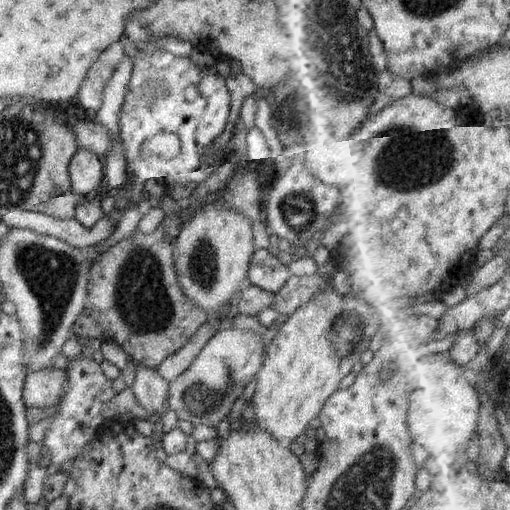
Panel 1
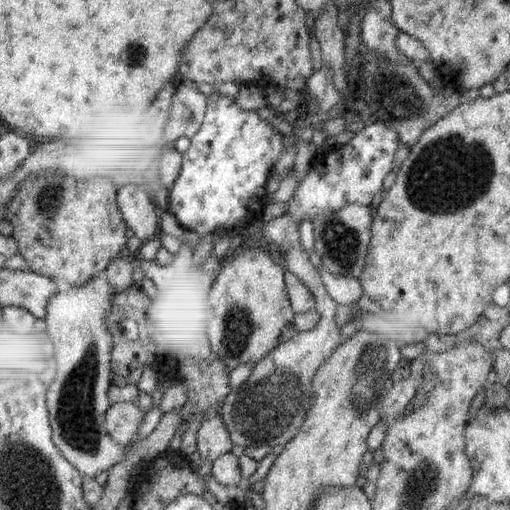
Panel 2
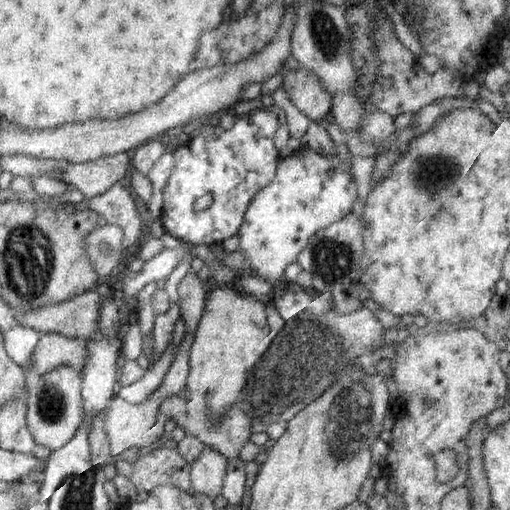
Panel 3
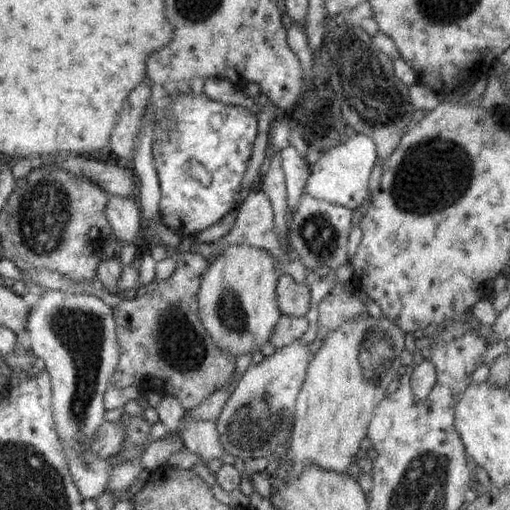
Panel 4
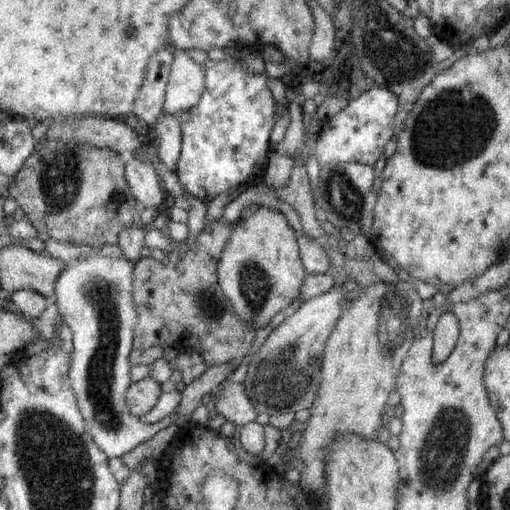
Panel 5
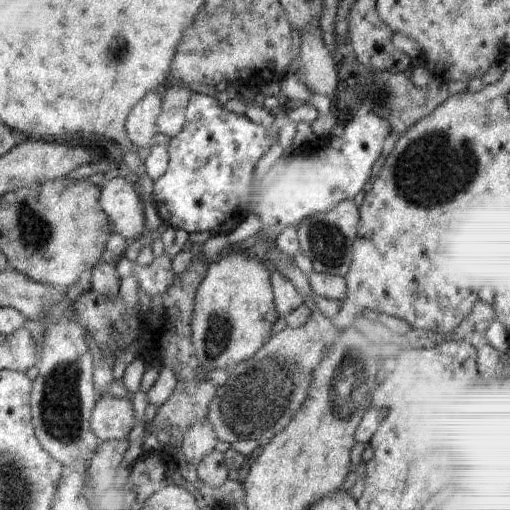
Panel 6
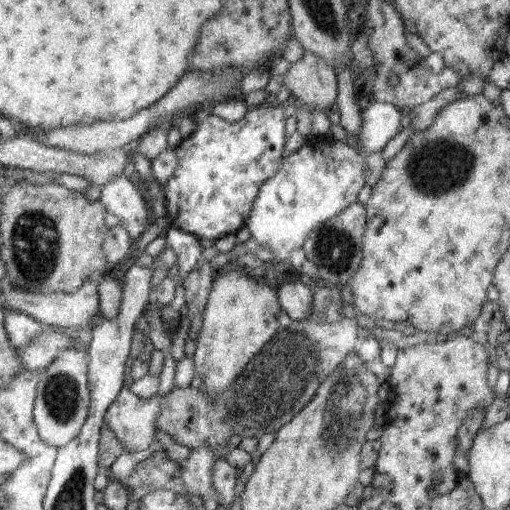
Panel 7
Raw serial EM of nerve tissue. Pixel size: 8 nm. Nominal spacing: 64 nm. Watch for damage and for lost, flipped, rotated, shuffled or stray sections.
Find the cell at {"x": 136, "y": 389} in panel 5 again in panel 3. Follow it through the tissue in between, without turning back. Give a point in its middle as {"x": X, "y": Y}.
{"x": 129, "y": 427}

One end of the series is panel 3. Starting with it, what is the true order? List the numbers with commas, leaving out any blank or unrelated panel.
3, 7, 6, 2, 5, 4, 1

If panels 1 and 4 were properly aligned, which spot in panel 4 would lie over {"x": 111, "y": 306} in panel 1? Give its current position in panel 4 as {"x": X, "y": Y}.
{"x": 142, "y": 353}

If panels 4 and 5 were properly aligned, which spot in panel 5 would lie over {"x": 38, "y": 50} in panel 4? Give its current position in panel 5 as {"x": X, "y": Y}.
{"x": 53, "y": 11}

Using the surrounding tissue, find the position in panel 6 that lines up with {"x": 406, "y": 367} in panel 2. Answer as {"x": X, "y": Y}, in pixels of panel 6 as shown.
{"x": 389, "y": 363}

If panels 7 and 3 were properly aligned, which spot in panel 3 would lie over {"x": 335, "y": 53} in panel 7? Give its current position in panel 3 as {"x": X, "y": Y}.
{"x": 327, "y": 60}

